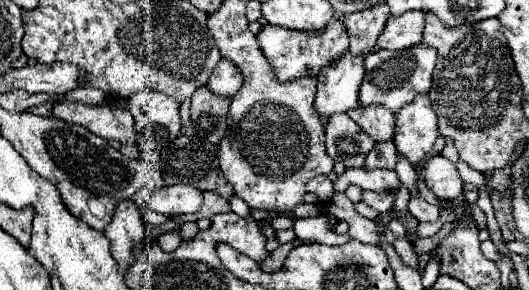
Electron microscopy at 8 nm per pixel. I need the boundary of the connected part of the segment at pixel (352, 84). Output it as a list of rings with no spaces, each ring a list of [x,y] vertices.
[[[348,53],[328,69],[318,73],[318,93],[314,109],[320,117],[348,113],[358,105],[358,87],[364,77],[364,61],[352,61]]]

